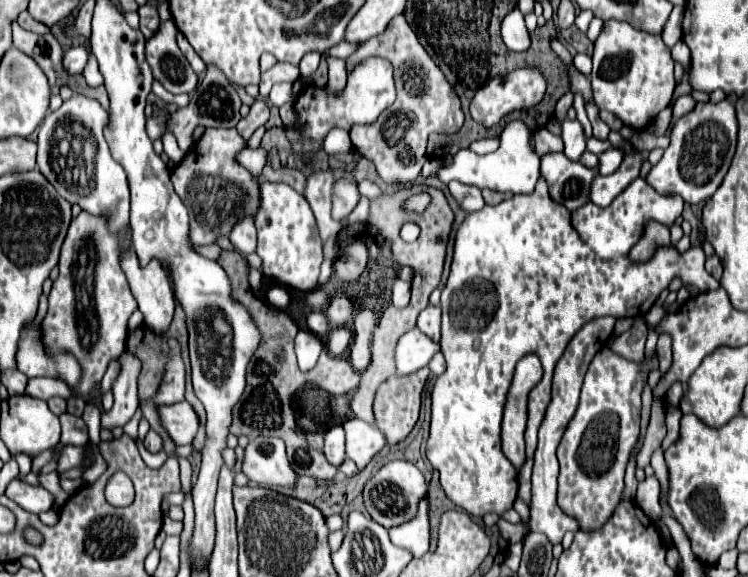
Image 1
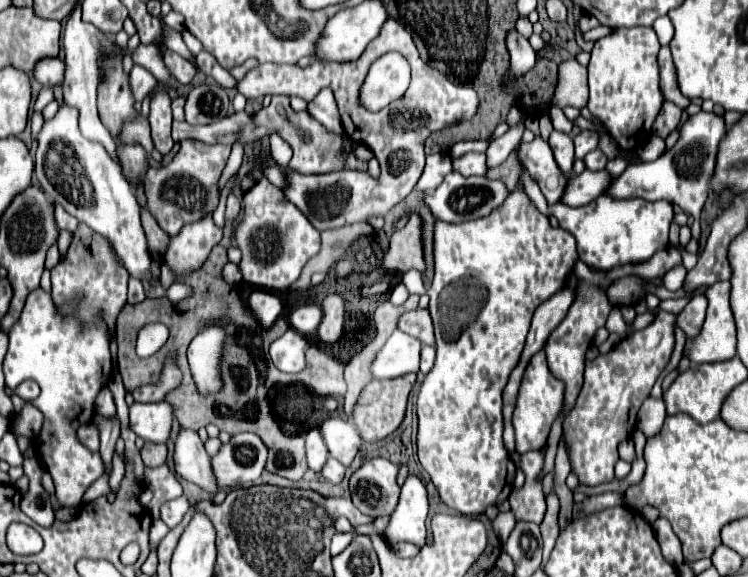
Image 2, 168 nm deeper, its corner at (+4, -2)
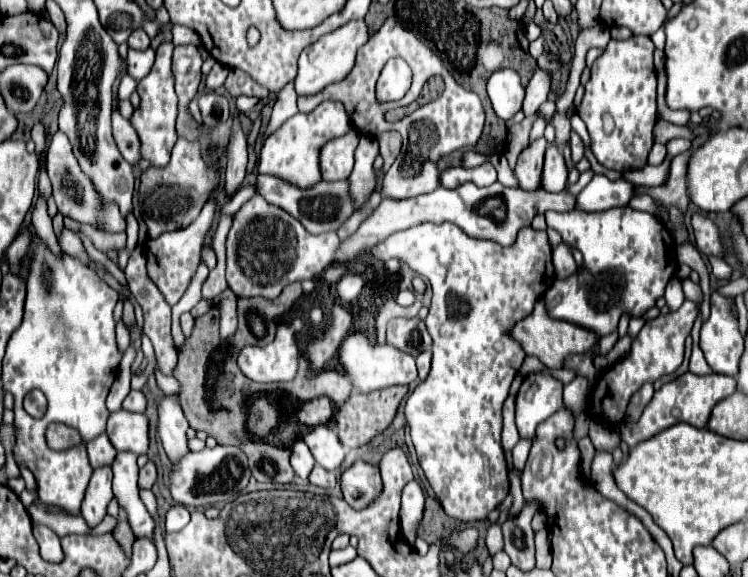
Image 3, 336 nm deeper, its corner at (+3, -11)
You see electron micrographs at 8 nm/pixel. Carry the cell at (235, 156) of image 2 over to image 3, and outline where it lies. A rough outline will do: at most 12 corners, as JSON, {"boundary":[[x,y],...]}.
{"boundary":[[217,207],[145,243],[147,275],[175,305],[199,267]]}

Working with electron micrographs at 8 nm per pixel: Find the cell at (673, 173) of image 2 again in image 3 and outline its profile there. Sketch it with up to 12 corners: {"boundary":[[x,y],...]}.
{"boundary":[[595,175],[577,195],[575,209],[605,211],[625,207],[633,185]]}

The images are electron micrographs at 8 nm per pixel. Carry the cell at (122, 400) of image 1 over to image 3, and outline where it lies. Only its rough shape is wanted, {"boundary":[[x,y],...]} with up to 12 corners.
{"boundary":[[111,467],[95,469],[81,503],[91,529],[113,499]]}

